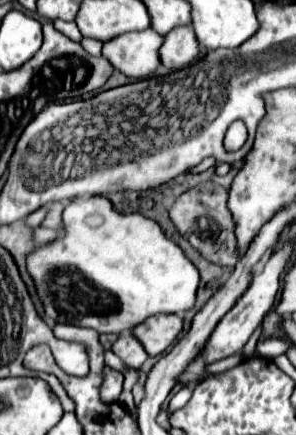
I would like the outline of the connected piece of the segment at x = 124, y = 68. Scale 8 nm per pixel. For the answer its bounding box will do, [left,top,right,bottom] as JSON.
[101,29,161,79]

